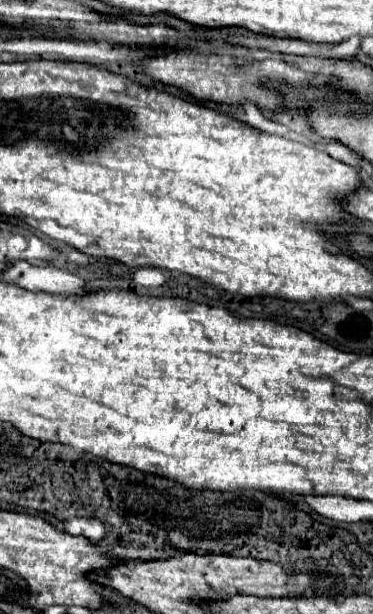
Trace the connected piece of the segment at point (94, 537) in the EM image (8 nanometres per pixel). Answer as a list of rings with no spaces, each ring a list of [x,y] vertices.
[[[75,517],[65,521],[65,531],[69,535],[83,535],[87,537],[91,543],[99,543],[105,535],[105,527],[103,521],[97,517]]]

